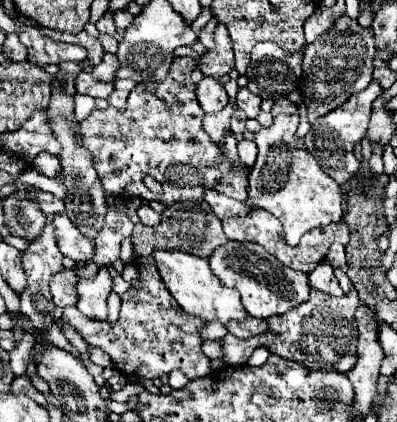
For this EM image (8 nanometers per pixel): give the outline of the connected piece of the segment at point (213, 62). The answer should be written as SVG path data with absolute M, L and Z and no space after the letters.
M217 25L217 29L215 29L215 49L199 55L197 67L205 75L211 75L215 79L219 79L221 75L227 75L235 69L231 37L229 37L225 25Z

